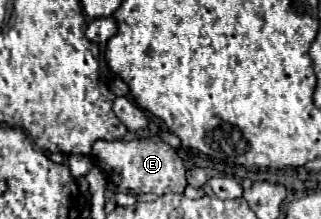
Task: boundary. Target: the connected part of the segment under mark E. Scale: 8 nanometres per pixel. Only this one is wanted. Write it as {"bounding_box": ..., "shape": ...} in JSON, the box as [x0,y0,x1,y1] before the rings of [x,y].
{"bounding_box":[92,136,186,196],"shape":[[[158,136],[150,140],[134,140],[134,142],[106,142],[98,140],[92,148],[92,160],[110,176],[110,180],[120,188],[134,196],[138,194],[156,194],[162,196],[166,192],[184,192],[186,188],[186,168],[184,160],[176,154],[176,150],[162,142]]]}

